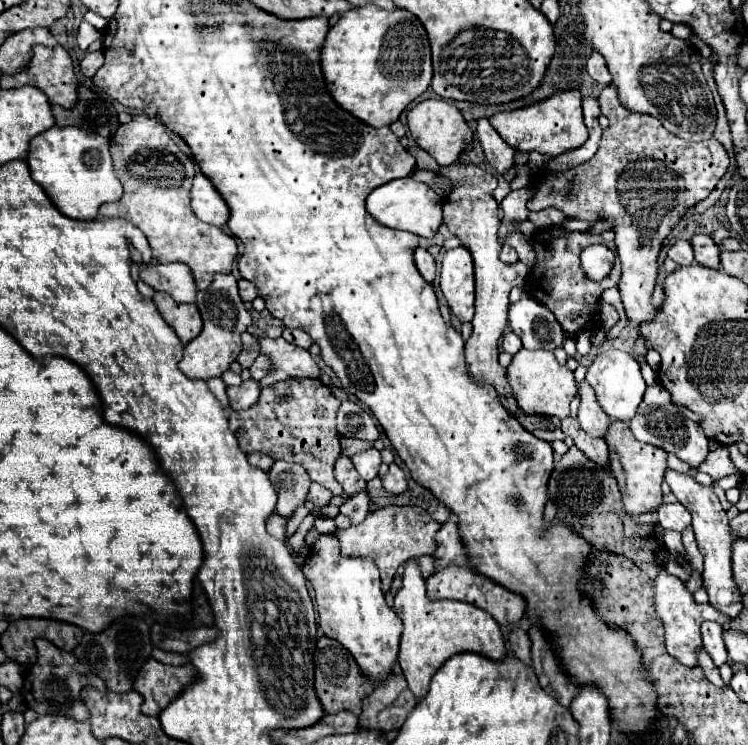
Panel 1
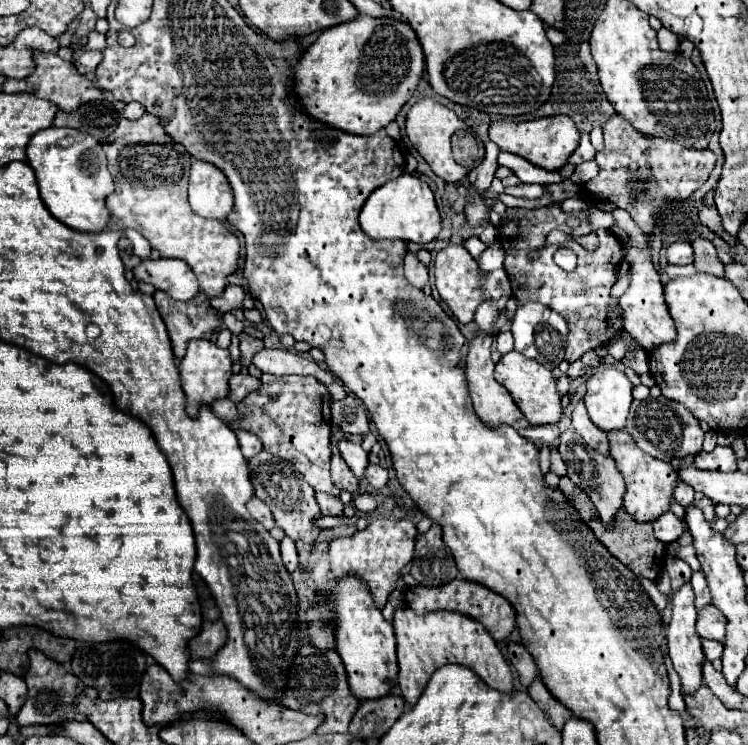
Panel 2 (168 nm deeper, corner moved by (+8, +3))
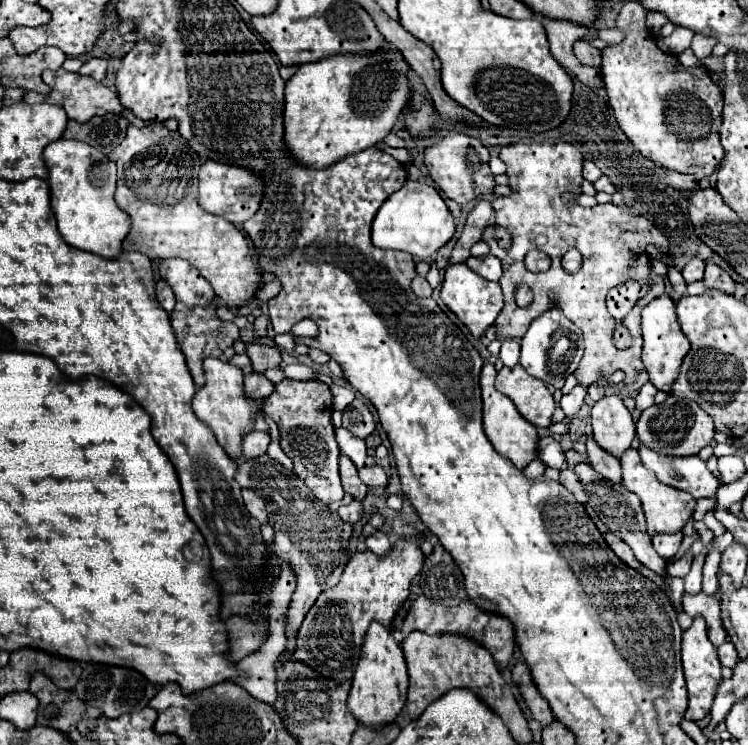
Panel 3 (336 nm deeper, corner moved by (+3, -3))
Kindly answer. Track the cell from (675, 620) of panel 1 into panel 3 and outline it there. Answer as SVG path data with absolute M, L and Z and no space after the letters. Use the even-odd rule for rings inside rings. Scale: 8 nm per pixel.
M697 615L693 619L693 625L683 631L681 659L683 659L683 673L685 673L687 691L689 691L689 707L685 711L685 719L697 721L697 719L703 719L709 713L713 697L715 697L715 691L717 691L717 685L721 681L721 663L719 663L719 657L717 657L717 649L707 639L705 619L701 615Z

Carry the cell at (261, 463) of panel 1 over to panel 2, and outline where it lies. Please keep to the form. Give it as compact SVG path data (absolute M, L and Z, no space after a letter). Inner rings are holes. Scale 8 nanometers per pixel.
M238 429L236 431L236 437L238 437L238 443L240 443L240 449L242 449L242 455L246 459L254 457L260 449L262 449L262 443L258 441L258 437L254 433L248 433L244 429Z

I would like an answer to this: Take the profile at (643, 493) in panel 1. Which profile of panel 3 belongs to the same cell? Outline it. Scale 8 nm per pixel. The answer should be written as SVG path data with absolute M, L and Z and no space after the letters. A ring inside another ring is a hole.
M629 447L629 451L625 451L625 455L621 457L621 467L623 467L623 485L629 491L633 491L635 495L639 495L639 499L641 499L649 535L653 537L659 533L681 531L683 525L687 523L687 519L691 519L691 515L693 515L695 499L685 491L677 491L675 487L661 483L653 473L649 473L649 469L645 465L641 465L637 449L633 449L633 447Z

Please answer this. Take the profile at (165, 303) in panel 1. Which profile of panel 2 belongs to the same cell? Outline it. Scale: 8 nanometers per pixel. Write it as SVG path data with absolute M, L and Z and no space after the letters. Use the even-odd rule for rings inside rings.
M156 291L154 301L166 323L172 351L178 359L184 357L192 339L210 339L214 329L222 323L222 313L210 305L210 299L204 293L198 293L192 301L176 301L164 291Z

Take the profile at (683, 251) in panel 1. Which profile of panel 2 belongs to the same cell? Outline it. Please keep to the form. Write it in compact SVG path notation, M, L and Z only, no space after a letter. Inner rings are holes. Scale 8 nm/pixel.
M684 241L672 243L668 247L668 251L666 251L666 257L668 257L668 263L670 265L690 265L690 263L694 263L692 245L690 243L684 243Z

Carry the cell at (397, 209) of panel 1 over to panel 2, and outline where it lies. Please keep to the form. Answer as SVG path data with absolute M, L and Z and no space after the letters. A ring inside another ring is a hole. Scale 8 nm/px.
M404 173L398 179L378 187L360 211L362 231L372 239L400 239L412 243L430 243L442 229L442 219L434 201L434 193L426 181L416 175Z

